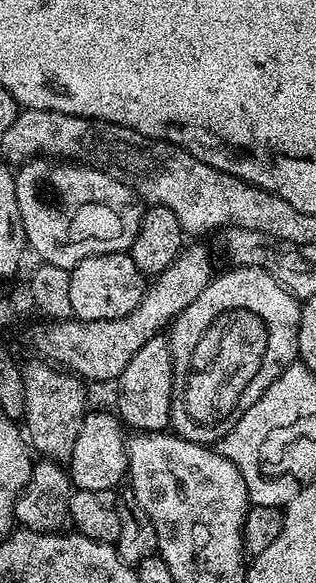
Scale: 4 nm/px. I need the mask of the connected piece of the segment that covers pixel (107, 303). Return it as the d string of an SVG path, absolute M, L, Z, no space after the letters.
M129 251L105 252L84 258L69 269L69 297L73 315L78 320L121 319L142 298L144 277L142 271L132 262Z

